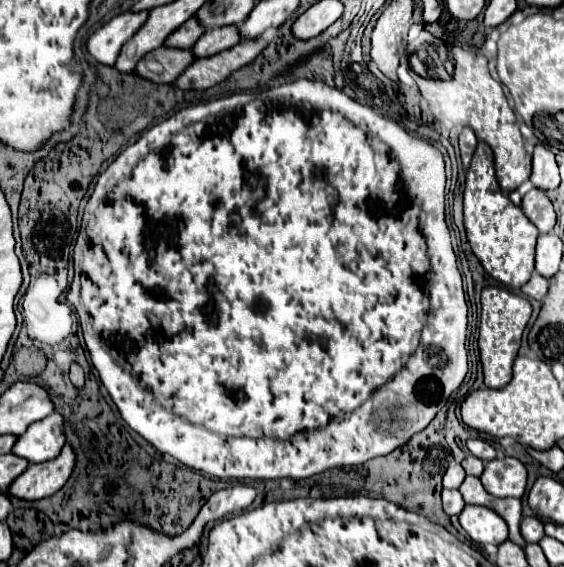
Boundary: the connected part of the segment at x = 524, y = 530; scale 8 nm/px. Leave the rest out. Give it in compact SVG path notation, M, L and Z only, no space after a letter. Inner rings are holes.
M525 517L521 521L521 537L527 543L537 543L543 535L543 521L539 517Z

